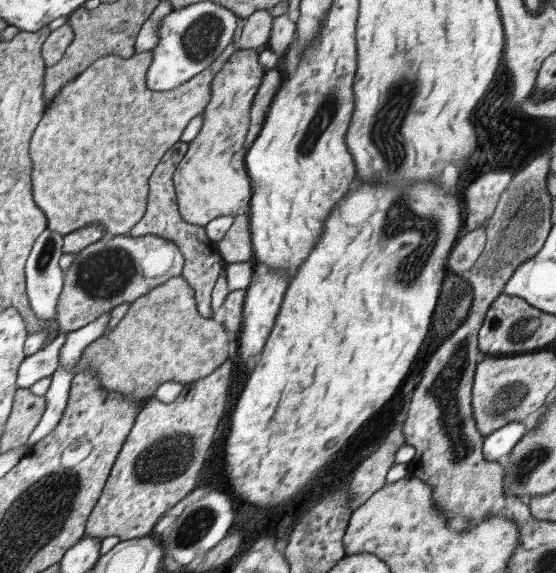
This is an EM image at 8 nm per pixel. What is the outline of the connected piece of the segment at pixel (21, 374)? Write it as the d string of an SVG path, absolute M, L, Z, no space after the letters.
M60 331L46 347L34 352L34 355L25 356L18 367L17 388L29 388L40 379L54 373L59 363L60 348L66 341L66 336L68 332Z

